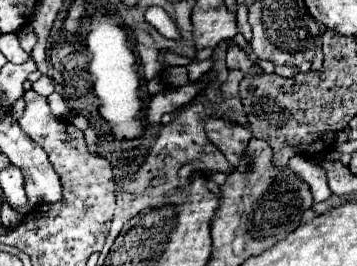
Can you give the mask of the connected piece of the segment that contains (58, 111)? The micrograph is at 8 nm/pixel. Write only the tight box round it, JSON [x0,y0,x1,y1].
[48,94,68,120]

